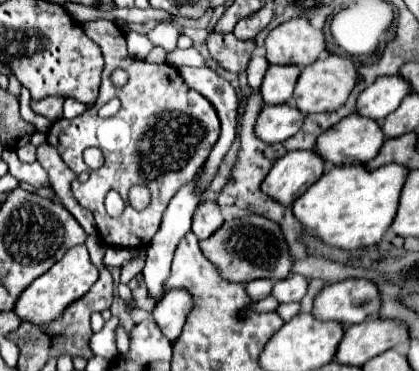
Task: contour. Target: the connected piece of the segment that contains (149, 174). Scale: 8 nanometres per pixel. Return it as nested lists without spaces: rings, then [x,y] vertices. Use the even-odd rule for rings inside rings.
[[[105,20],[85,22],[83,30],[95,44],[99,44],[105,58],[99,98],[93,104],[93,108],[85,110],[81,116],[73,120],[67,120],[67,118],[55,120],[47,132],[47,142],[57,146],[59,156],[75,174],[79,174],[79,162],[81,162],[81,172],[91,174],[91,180],[87,182],[73,180],[71,192],[83,208],[89,208],[93,212],[99,236],[105,244],[119,246],[119,240],[151,242],[151,238],[159,230],[161,216],[167,208],[167,202],[175,196],[179,186],[183,186],[195,176],[195,170],[199,170],[199,166],[205,164],[211,148],[215,146],[219,138],[219,116],[213,104],[207,98],[203,98],[203,94],[189,88],[181,78],[179,70],[173,68],[171,64],[149,64],[145,60],[129,58],[123,32],[113,22],[105,22]],[[115,68],[123,68],[129,72],[129,82],[123,88],[115,88],[109,80]],[[113,96],[121,100],[119,112],[111,118],[99,118],[97,108],[107,104]],[[79,146],[81,146],[81,154],[85,148],[97,146],[105,158],[103,166],[97,170],[91,170],[83,162],[83,156],[79,156]],[[109,176],[111,176],[111,188],[109,188]],[[133,184],[147,184],[151,188],[153,200],[145,212],[133,210],[128,202],[129,188]],[[83,188],[87,188],[85,196],[83,196]],[[109,190],[117,190],[121,198],[127,201],[119,219],[111,218],[103,206],[103,198]]]

